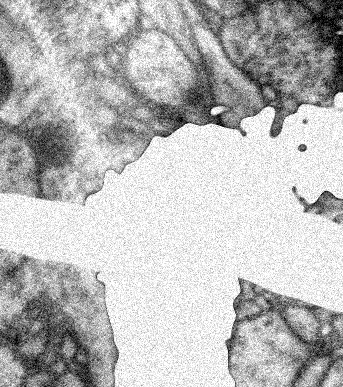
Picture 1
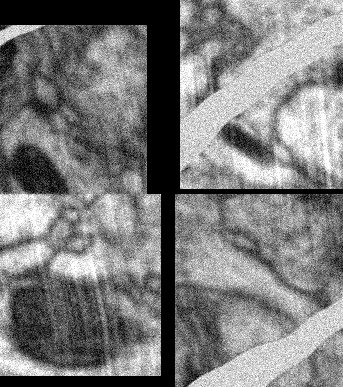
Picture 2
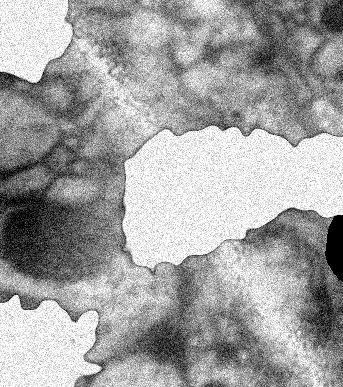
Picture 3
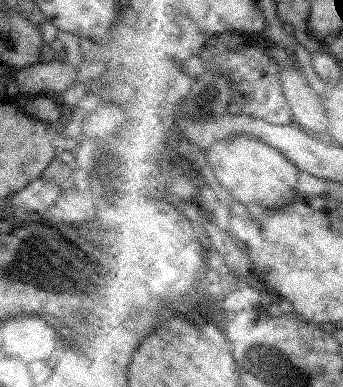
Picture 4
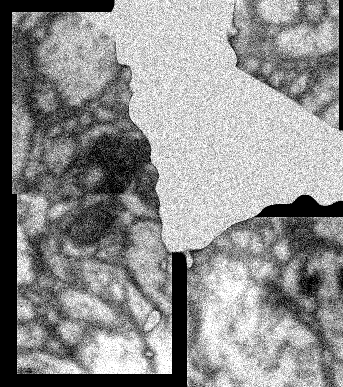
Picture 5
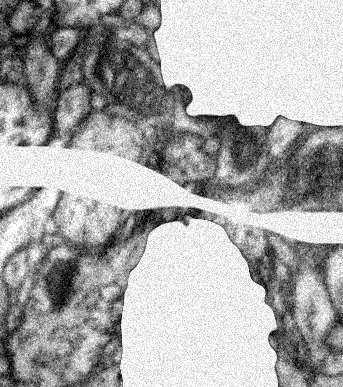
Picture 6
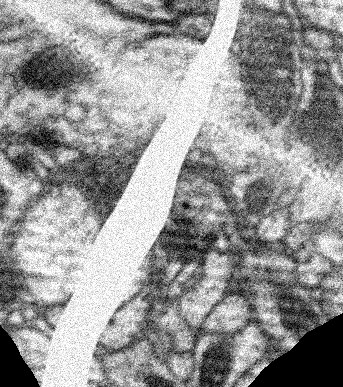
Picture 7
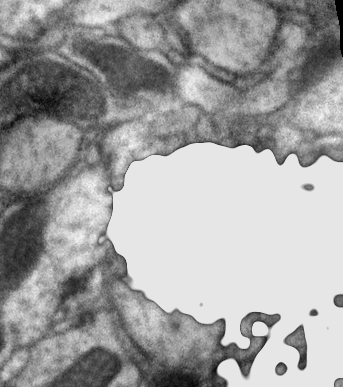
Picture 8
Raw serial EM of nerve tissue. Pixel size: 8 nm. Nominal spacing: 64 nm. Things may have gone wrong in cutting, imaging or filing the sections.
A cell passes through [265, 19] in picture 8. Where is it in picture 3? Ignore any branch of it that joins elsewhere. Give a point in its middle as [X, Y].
[12, 130]

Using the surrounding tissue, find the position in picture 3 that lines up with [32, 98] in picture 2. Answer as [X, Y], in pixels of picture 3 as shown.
[216, 339]

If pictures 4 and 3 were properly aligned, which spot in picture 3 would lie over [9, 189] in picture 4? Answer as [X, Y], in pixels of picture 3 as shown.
[10, 165]

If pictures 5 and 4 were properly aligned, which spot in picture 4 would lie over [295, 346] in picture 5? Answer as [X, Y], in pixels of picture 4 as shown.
[312, 297]

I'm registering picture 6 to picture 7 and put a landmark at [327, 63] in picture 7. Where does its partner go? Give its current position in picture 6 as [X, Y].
[149, 20]

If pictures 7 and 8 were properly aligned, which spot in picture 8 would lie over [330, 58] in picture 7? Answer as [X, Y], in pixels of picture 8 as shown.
[77, 30]

